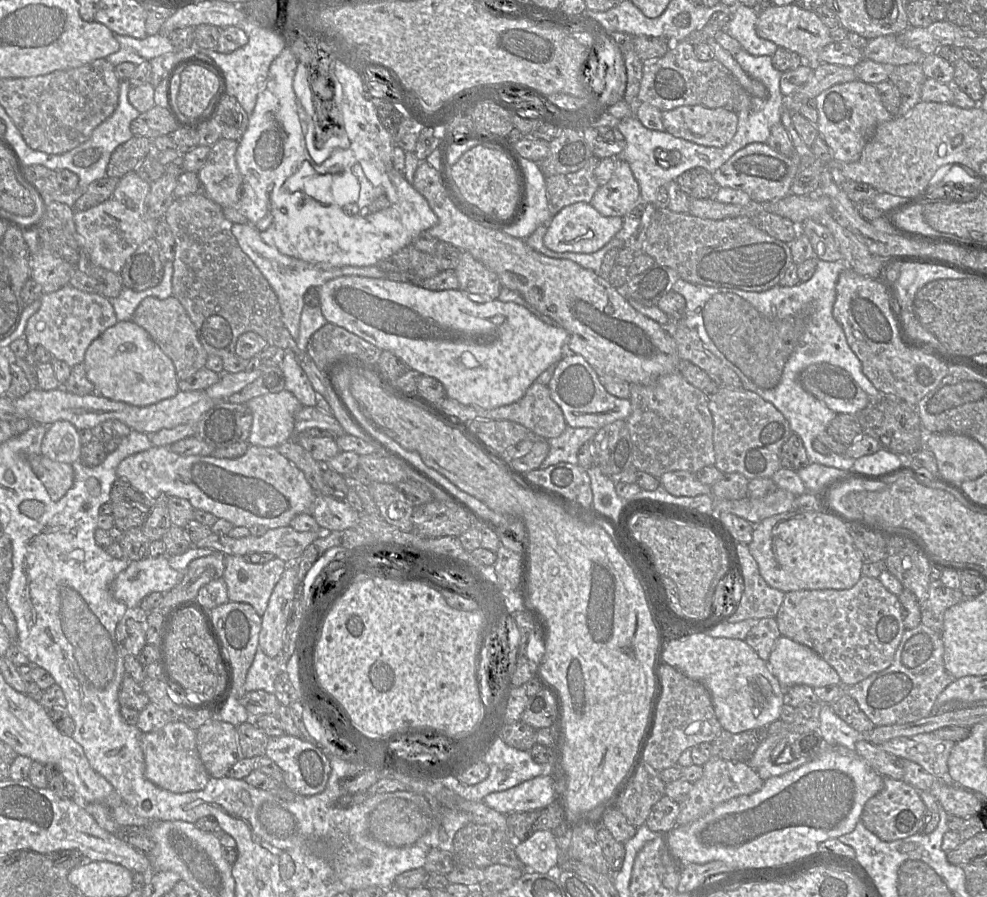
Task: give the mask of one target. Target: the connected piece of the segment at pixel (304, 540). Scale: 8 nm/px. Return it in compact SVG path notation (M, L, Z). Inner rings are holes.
M288 525L268 529L265 534L258 537L248 535L232 538L228 535L212 533L194 546L214 549L224 555L244 556L250 552L268 552L285 563L295 563L305 549L320 535L321 531L299 532Z

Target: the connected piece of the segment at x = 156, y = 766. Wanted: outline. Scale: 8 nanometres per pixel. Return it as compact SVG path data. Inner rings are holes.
M169 722L163 728L142 735L145 776L156 786L173 793L199 791L211 778L199 756L196 731L183 722Z

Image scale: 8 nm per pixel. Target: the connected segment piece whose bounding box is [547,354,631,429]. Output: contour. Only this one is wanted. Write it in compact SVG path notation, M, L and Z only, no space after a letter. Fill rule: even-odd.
M578 354L562 357L556 364L552 379L547 385L551 398L559 405L568 426L600 429L617 420L626 420L631 413L630 399L611 395L590 364Z

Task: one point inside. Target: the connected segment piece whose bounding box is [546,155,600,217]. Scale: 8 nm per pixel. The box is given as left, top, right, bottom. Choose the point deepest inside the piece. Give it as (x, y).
(562, 190)

